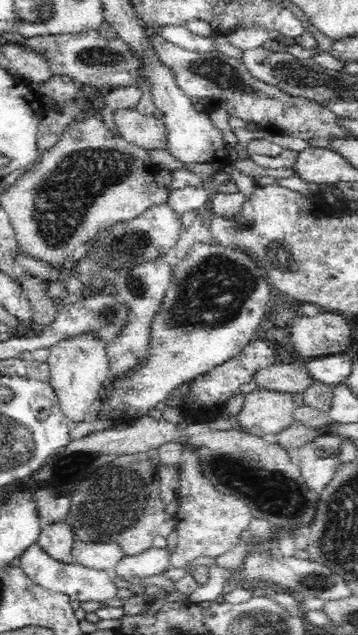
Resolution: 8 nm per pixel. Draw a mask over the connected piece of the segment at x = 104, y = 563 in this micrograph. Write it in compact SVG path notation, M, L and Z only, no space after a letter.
M75 539L72 549L74 563L88 569L102 569L110 572L116 562L124 556L117 543L92 543Z

